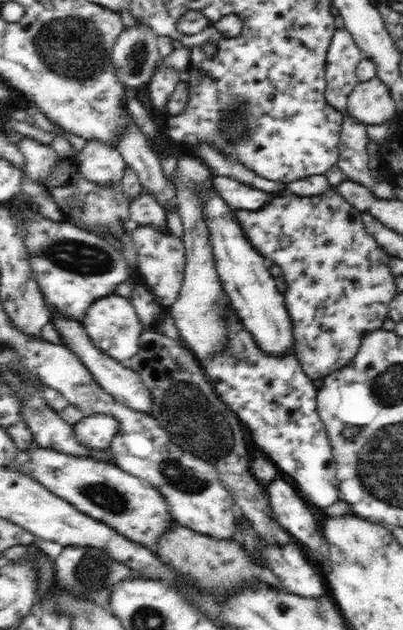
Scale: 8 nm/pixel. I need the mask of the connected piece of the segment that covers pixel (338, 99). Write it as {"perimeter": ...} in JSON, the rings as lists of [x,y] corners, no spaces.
{"perimeter":[[[347,29],[334,31],[325,63],[325,95],[327,102],[340,112],[347,109],[348,95],[359,82],[356,68],[365,58]]]}

